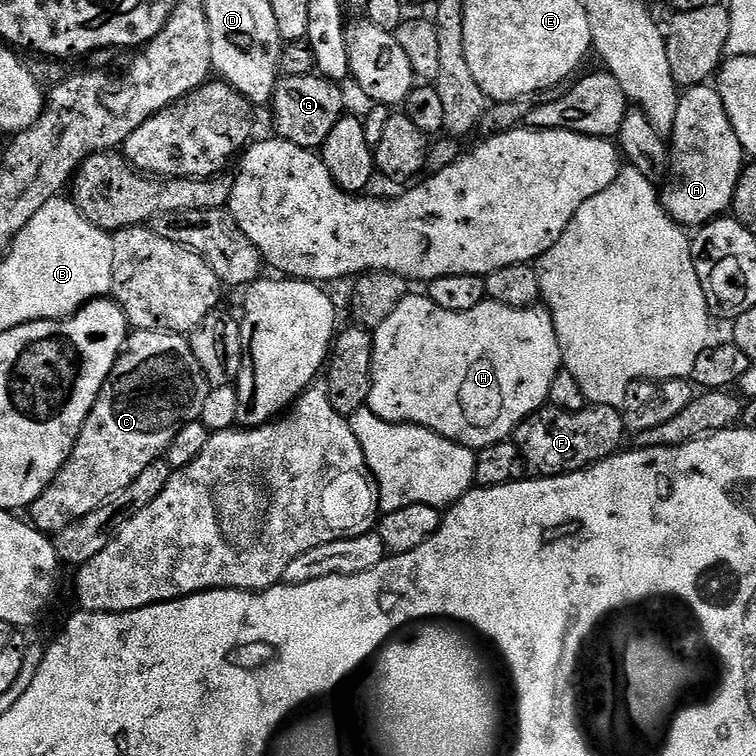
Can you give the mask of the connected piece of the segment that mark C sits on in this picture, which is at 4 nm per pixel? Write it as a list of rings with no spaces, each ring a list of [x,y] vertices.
[[[133,331],[94,402],[84,429],[78,434],[74,450],[48,489],[33,502],[30,509],[32,527],[45,534],[61,532],[66,530],[66,526],[78,522],[78,518],[86,518],[86,514],[98,510],[98,506],[122,494],[122,490],[137,480],[142,470],[150,466],[150,462],[161,459],[167,453],[181,424],[200,419],[209,391],[206,374],[200,370],[191,343],[183,335],[175,332]]]

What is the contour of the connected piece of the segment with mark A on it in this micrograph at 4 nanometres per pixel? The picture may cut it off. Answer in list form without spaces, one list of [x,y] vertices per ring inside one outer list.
[[[708,84],[687,89],[670,133],[669,173],[660,192],[661,204],[683,227],[701,227],[731,207],[745,162],[746,153],[717,89]]]

